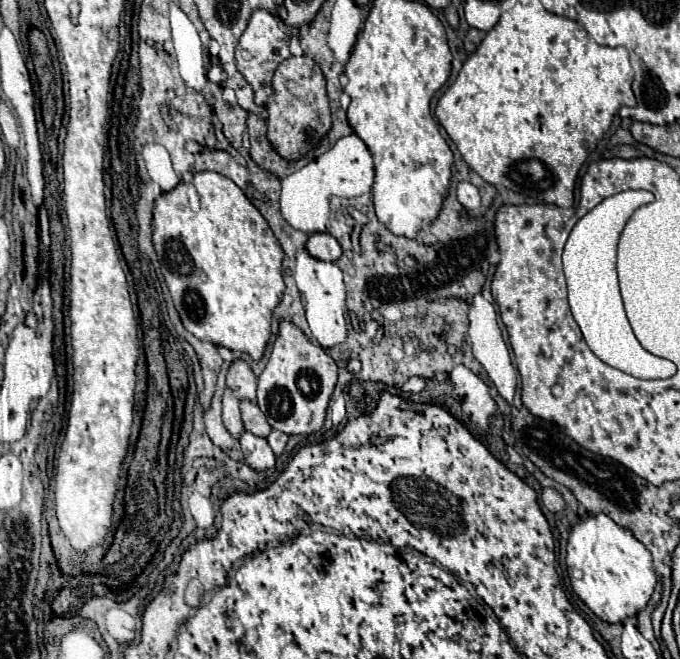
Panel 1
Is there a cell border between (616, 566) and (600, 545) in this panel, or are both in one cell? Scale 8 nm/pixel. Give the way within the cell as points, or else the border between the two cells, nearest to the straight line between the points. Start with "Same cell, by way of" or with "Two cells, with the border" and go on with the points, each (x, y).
Same cell, by way of (605, 556)

